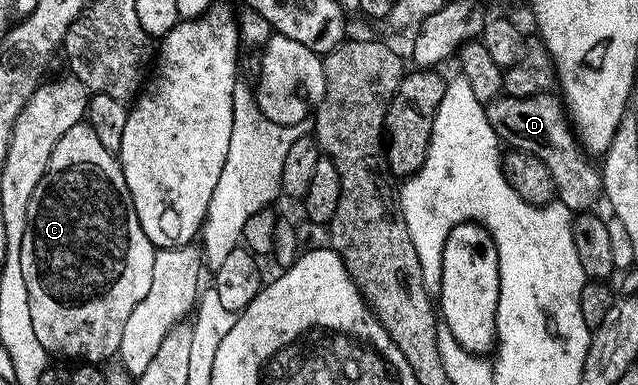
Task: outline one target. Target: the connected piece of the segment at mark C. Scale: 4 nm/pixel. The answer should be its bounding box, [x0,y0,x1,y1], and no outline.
[19,121,155,365]

